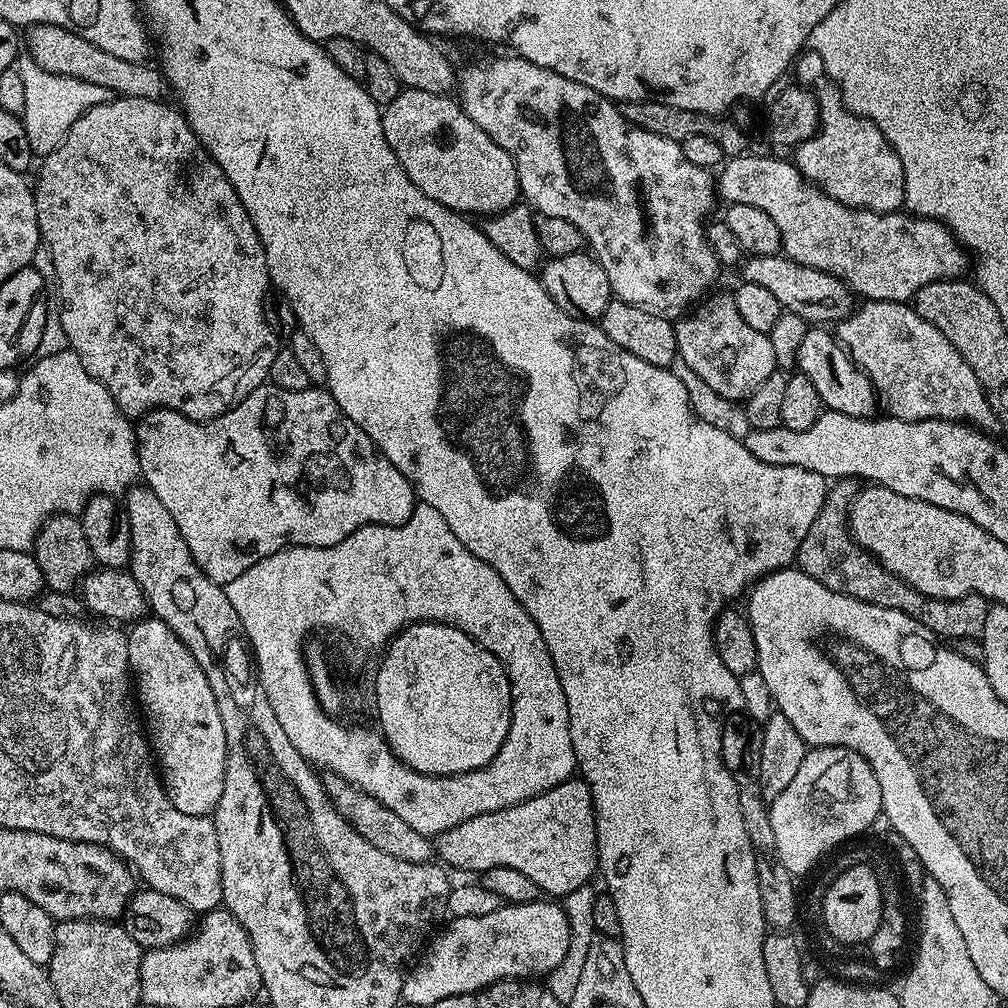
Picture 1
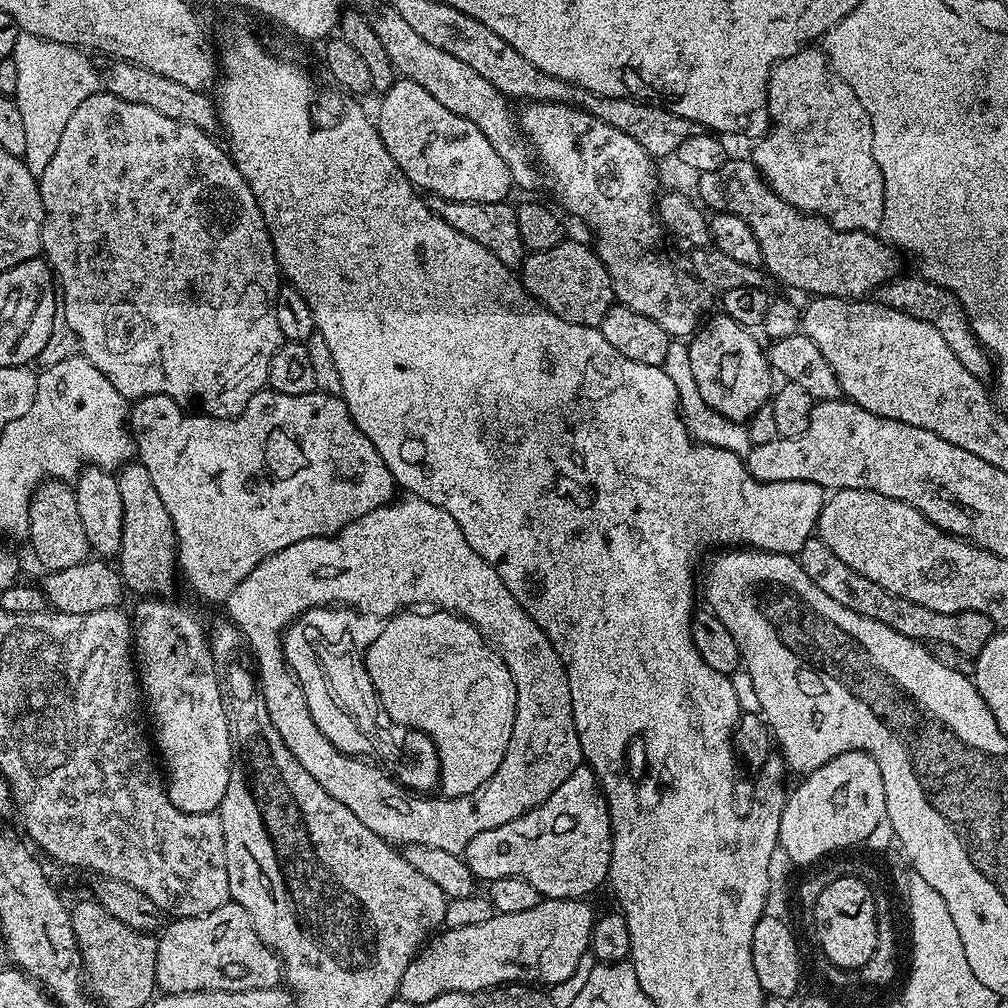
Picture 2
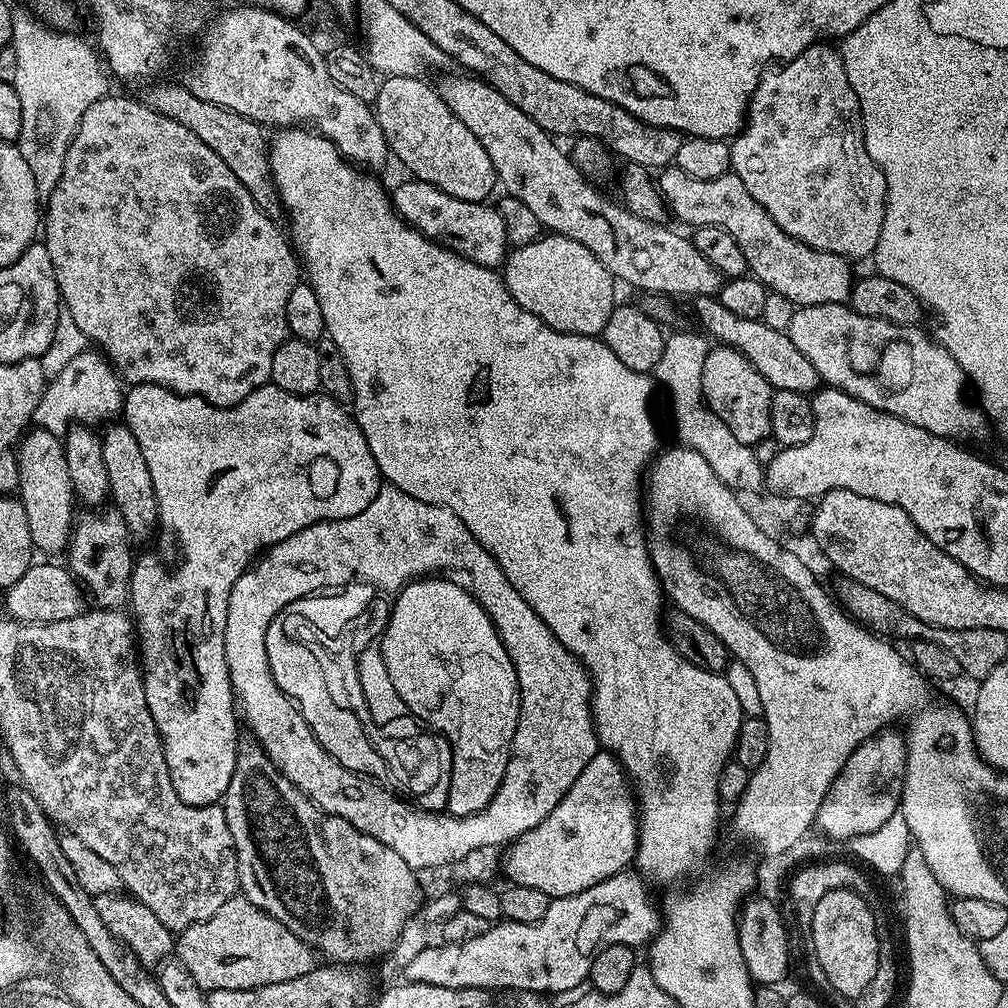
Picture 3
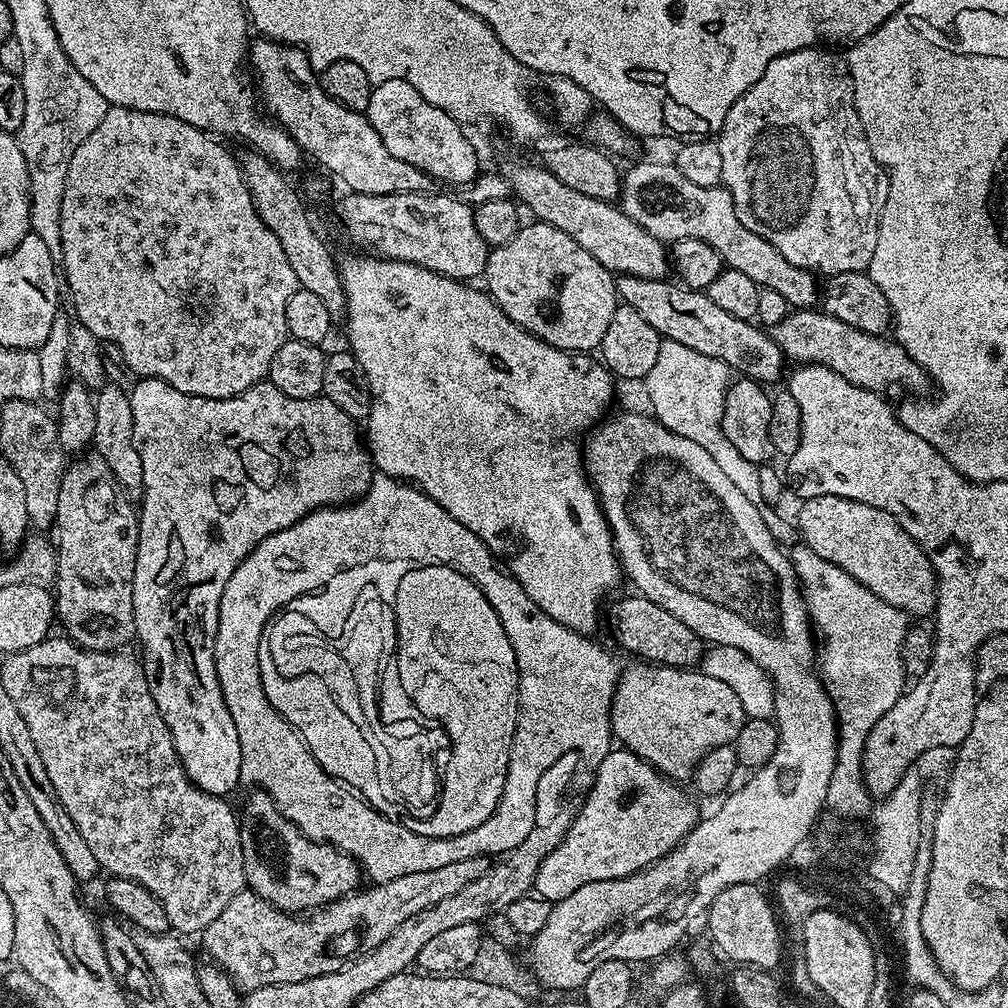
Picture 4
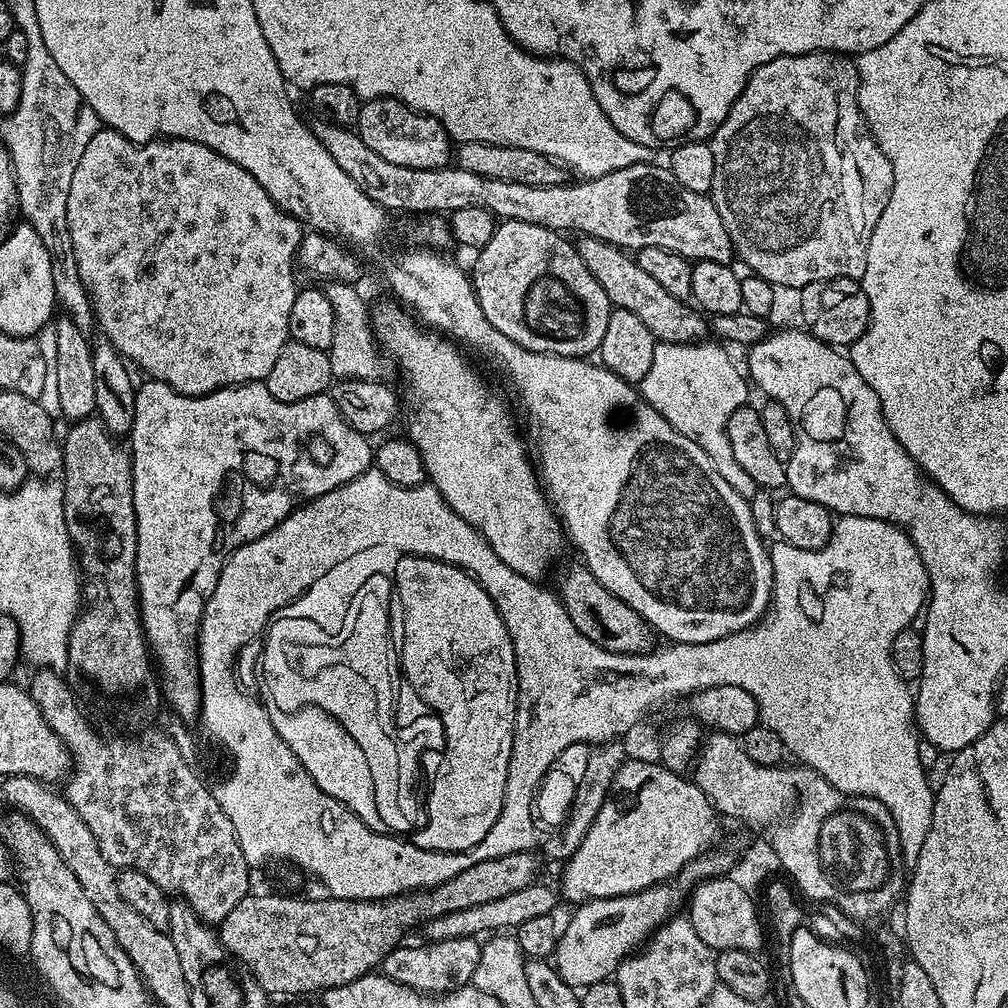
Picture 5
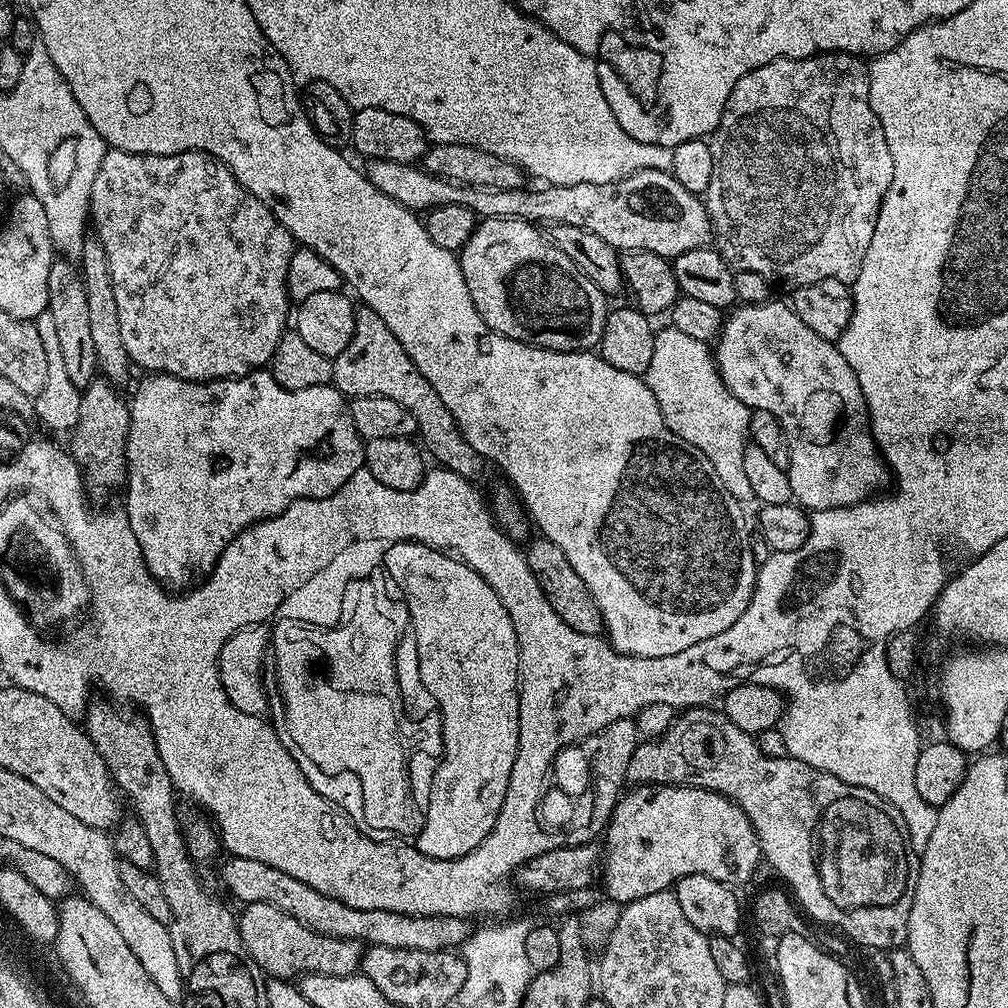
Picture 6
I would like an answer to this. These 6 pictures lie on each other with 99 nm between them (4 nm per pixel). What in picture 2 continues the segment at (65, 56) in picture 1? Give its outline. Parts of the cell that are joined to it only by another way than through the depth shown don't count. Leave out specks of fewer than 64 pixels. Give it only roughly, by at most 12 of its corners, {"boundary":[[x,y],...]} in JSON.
{"boundary":[[125,60],[102,68],[103,91],[209,134],[216,106]]}

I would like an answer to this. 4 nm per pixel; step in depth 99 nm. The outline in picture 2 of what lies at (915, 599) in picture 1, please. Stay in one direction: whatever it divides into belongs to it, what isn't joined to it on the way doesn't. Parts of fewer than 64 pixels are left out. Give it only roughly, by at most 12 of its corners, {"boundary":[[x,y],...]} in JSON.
{"boundary":[[826,542],[798,553],[834,602],[975,658],[990,642],[986,614],[926,610],[850,570]]}

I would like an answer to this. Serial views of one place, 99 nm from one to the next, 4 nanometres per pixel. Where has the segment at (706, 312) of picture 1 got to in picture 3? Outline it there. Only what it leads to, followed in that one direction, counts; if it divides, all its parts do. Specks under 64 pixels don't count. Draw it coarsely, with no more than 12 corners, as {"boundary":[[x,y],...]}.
{"boundary":[[709,347],[708,409],[738,442],[769,439],[773,389],[737,348]]}

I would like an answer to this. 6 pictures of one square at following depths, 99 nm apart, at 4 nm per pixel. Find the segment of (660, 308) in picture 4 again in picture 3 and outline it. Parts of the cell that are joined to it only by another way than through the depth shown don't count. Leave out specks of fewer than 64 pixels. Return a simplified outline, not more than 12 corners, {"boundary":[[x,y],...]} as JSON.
{"boundary":[[697,296],[699,327],[737,348],[773,390],[812,394],[821,378],[787,332]]}

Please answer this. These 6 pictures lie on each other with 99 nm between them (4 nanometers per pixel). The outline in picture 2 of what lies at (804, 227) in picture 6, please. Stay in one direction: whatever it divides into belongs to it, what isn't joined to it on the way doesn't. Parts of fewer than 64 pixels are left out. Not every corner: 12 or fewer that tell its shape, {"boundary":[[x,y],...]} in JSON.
{"boundary":[[819,47],[772,68],[750,159],[778,198],[883,229],[870,114]]}

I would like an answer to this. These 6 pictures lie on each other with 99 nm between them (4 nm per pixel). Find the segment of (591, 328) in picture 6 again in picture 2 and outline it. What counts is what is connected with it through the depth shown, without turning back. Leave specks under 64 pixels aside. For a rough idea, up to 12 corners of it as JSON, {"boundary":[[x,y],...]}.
{"boundary":[[572,238],[525,255],[524,289],[595,328],[614,303],[608,267]]}

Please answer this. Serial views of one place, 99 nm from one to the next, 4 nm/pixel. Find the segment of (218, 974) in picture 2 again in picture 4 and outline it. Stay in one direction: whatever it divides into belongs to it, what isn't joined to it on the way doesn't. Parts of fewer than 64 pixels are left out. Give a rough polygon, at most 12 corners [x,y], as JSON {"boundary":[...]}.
{"boundary":[[475,856],[303,918],[245,890],[204,928],[241,989],[306,982],[482,878]]}

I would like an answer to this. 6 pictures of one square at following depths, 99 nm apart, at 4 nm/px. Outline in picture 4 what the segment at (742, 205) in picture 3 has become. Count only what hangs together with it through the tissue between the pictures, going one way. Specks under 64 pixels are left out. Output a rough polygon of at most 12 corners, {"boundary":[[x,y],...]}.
{"boundary":[[672,162],[623,173],[618,204],[665,242],[698,238],[727,267],[817,303],[817,277],[738,222],[723,186]]}

